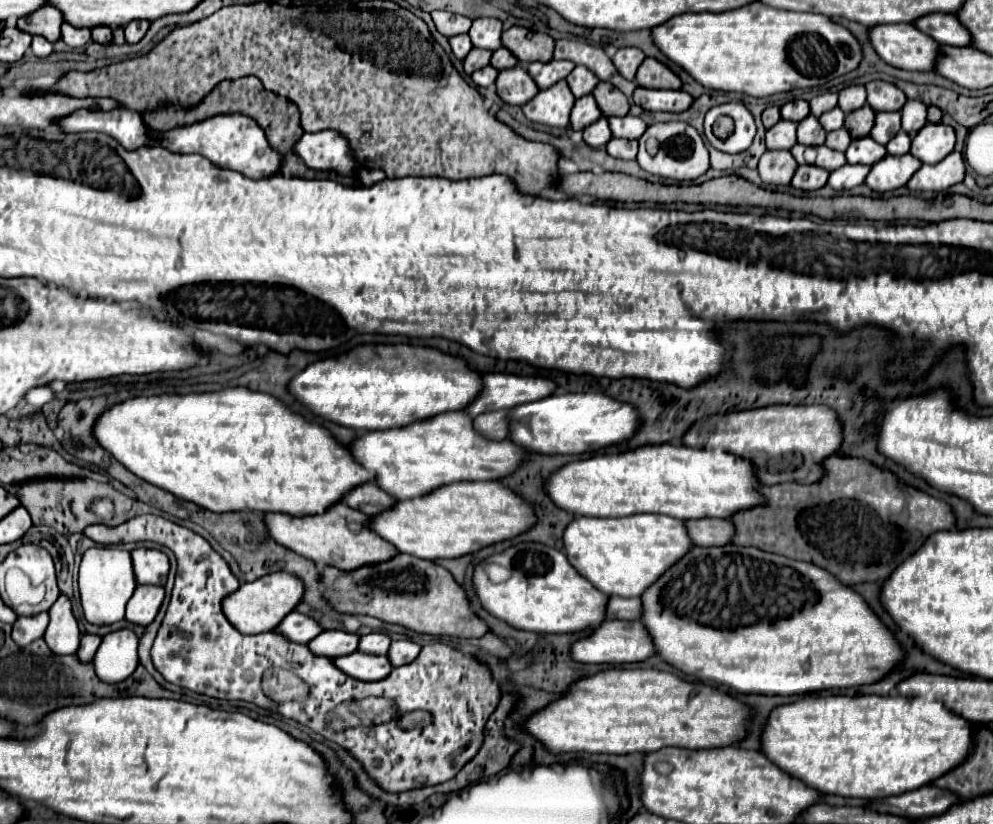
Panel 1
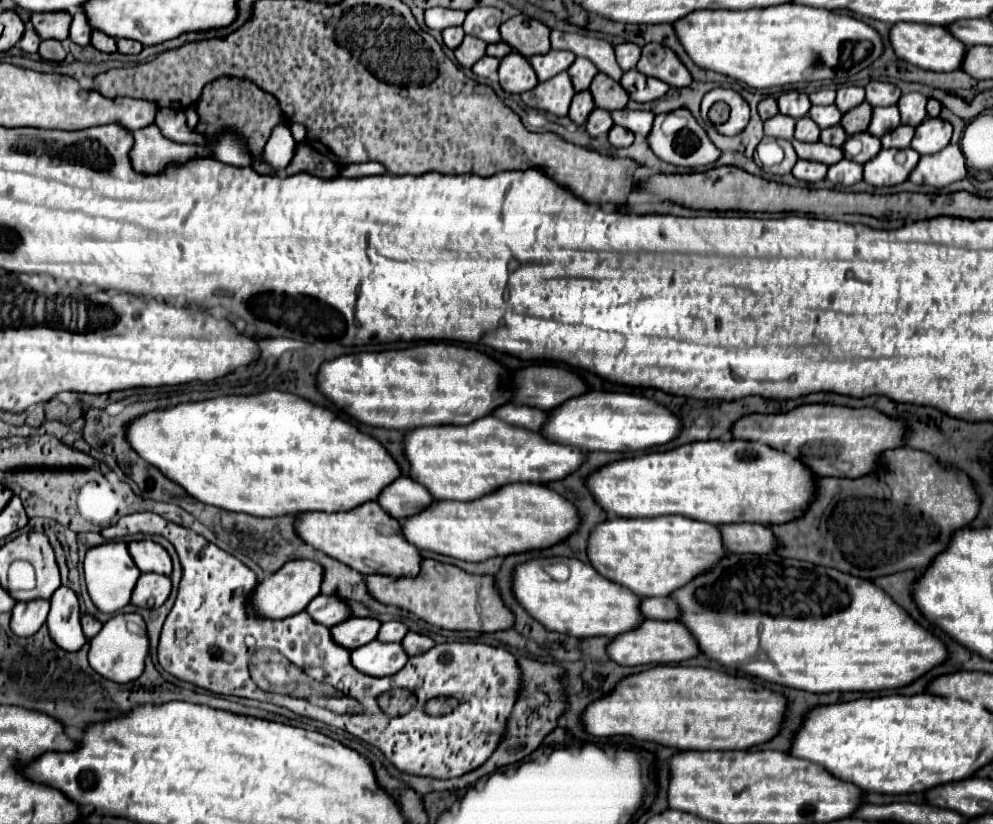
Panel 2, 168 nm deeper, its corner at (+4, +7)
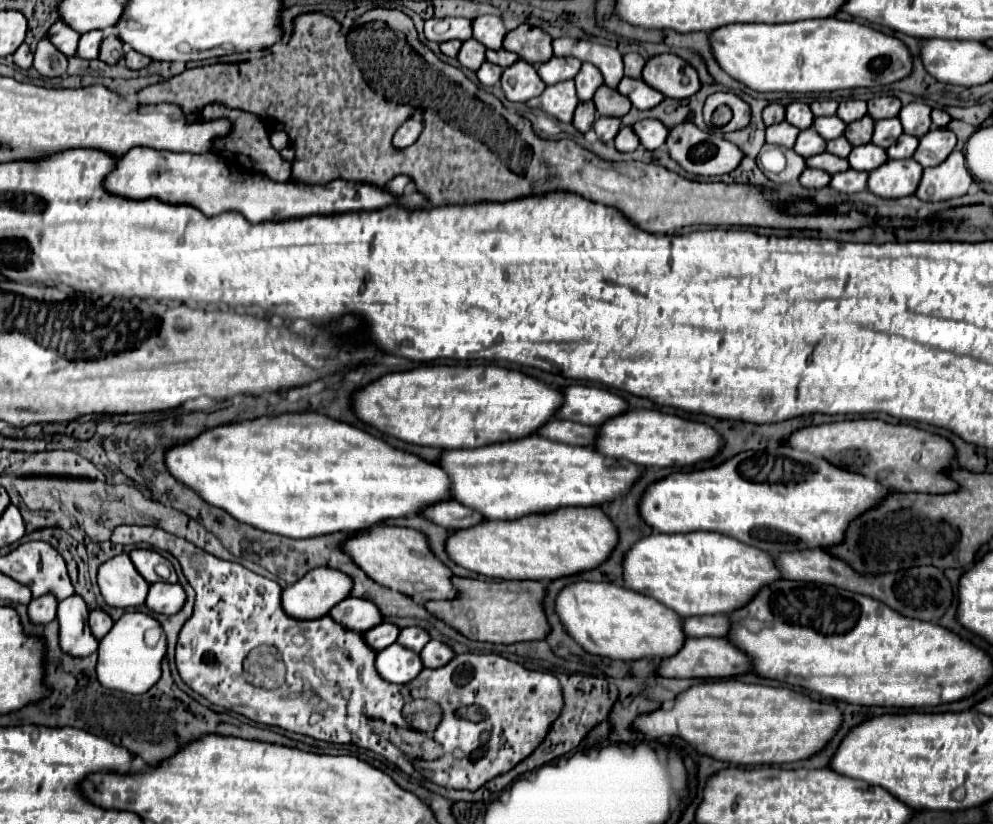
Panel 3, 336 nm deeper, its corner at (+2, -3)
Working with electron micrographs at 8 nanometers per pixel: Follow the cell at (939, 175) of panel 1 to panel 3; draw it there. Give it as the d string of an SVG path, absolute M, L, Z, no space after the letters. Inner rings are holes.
M953 151L941 165L923 171L923 179L915 191L921 201L947 201L967 193L973 175L965 167L961 151Z

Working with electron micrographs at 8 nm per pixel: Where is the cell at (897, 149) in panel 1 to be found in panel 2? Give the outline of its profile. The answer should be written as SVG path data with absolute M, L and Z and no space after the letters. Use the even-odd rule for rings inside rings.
M899 125L897 129L893 129L891 133L887 133L887 135L881 137L883 149L891 149L891 147L895 147L895 149L905 149L905 147L909 147L909 143L911 143L911 139L913 139L913 133L915 133L913 127L909 127L909 125Z

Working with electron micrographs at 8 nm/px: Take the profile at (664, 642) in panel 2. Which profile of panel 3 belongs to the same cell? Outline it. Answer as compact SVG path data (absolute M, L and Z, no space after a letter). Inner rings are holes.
M689 637L683 649L671 657L663 659L659 667L661 677L677 677L677 679L717 679L717 677L737 677L743 673L753 671L753 661L741 649L737 649L729 639L715 639L715 637Z

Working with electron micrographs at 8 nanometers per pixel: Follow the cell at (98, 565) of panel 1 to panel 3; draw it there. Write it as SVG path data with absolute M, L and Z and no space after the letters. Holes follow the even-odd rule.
M117 555L99 567L97 583L111 607L139 607L145 603L149 583L137 573L129 555Z

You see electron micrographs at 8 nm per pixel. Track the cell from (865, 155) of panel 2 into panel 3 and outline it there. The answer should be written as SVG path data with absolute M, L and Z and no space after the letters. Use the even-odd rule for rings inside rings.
M867 143L867 145L853 147L847 159L851 167L857 171L873 171L875 167L881 167L887 161L887 151L873 143Z

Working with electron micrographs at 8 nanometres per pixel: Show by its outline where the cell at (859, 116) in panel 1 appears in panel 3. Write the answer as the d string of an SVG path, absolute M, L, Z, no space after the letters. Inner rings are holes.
M865 115L863 119L859 121L853 121L847 125L845 129L845 137L849 139L849 143L855 147L855 145L863 145L863 143L869 143L871 141L871 135L873 135L873 129L875 129L875 121Z

